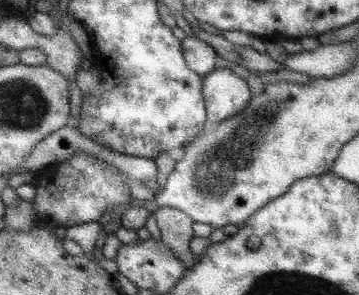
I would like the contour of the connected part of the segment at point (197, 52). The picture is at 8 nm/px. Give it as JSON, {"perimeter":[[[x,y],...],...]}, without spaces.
{"perimeter":[[[197,36],[185,37],[181,42],[183,58],[187,66],[201,77],[216,68],[216,50]]]}

